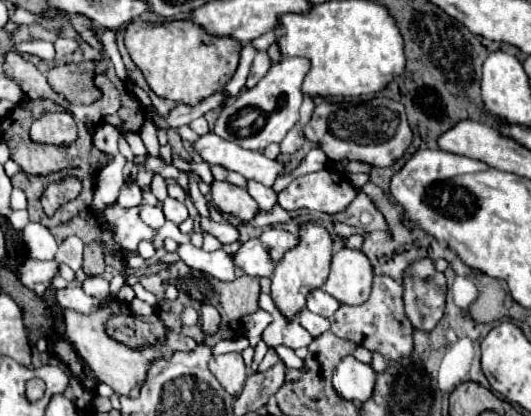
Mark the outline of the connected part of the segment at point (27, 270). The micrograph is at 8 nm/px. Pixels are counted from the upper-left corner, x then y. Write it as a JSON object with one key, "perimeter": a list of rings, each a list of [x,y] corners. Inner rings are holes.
{"perimeter":[[[27,259],[19,267],[19,279],[25,283],[25,287],[31,287],[35,283],[51,285],[53,277],[59,273],[59,263],[57,261],[37,261],[37,259]]]}

